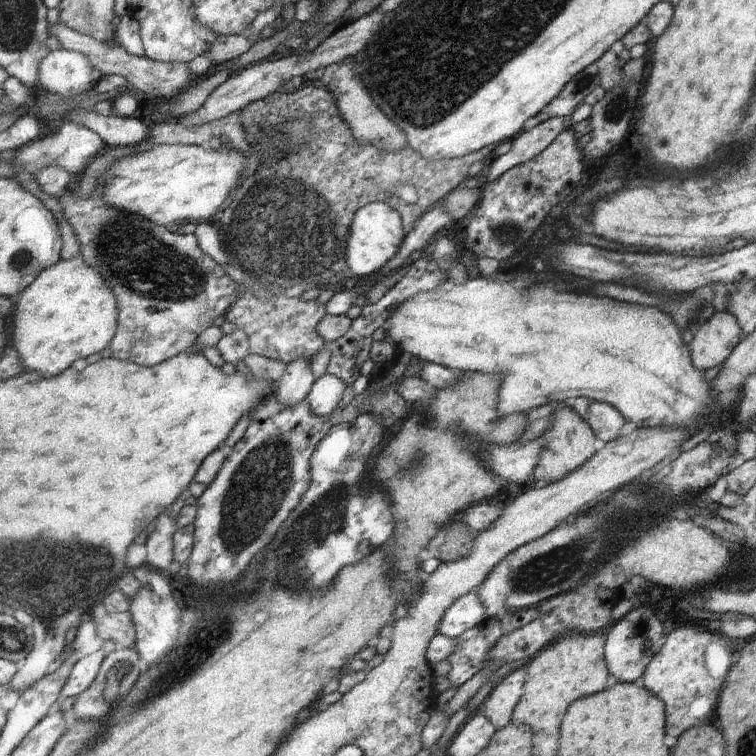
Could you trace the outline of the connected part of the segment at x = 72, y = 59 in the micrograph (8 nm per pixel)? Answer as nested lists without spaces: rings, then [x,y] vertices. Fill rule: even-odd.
[[[54,49],[41,62],[41,88],[61,97],[72,97],[94,90],[101,75],[87,54],[81,52]]]

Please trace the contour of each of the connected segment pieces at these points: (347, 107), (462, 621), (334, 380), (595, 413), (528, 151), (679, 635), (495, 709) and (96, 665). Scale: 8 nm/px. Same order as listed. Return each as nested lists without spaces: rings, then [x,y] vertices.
[[[347,61],[327,66],[323,69],[323,84],[333,97],[337,100],[341,115],[344,116],[348,124],[353,128],[357,142],[365,144],[375,144],[381,150],[403,150],[409,145],[408,136],[401,132],[399,128],[381,111],[378,103],[369,96],[367,88],[363,88],[363,82],[353,74],[351,64]]]
[[[477,590],[471,591],[445,613],[440,632],[457,640],[464,632],[483,624],[487,620],[486,606]]]
[[[326,374],[316,380],[307,398],[313,414],[319,418],[329,418],[341,404],[347,384],[337,376]]]
[[[600,401],[589,402],[586,422],[592,427],[596,437],[606,444],[618,438],[621,426],[626,423],[615,406]]]
[[[555,117],[539,124],[533,130],[523,132],[512,141],[512,147],[503,156],[497,157],[491,172],[489,172],[489,180],[497,180],[501,178],[505,172],[512,170],[519,164],[525,164],[529,160],[533,160],[535,156],[539,156],[543,150],[547,150],[562,131],[567,130],[565,120]]]
[[[679,622],[669,632],[669,637],[665,638],[664,646],[649,660],[638,683],[664,703],[665,719],[669,728],[665,730],[665,734],[671,736],[669,742],[673,742],[685,730],[700,726],[714,711],[724,677],[731,665],[731,646],[727,640],[729,638],[721,636],[719,632]]]
[[[525,667],[518,668],[505,677],[476,710],[491,720],[498,730],[513,724],[514,710],[525,692],[526,671]]]
[[[100,649],[79,659],[70,672],[61,696],[65,698],[67,696],[78,697],[82,692],[85,692],[97,678],[107,655],[105,650]]]

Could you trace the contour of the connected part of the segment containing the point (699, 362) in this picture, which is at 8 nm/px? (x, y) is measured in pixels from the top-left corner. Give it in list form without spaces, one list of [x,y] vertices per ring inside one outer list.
[[[726,310],[723,312],[714,311],[709,318],[703,322],[698,322],[692,328],[692,334],[693,338],[688,343],[691,364],[693,364],[693,368],[705,371],[725,362],[729,354],[735,349],[735,345],[743,337],[737,320]]]

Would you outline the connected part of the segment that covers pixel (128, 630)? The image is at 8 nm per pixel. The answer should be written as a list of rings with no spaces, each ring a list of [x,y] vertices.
[[[130,612],[106,613],[101,618],[89,617],[96,626],[96,632],[103,640],[112,640],[116,646],[129,647],[136,642],[136,630]]]

